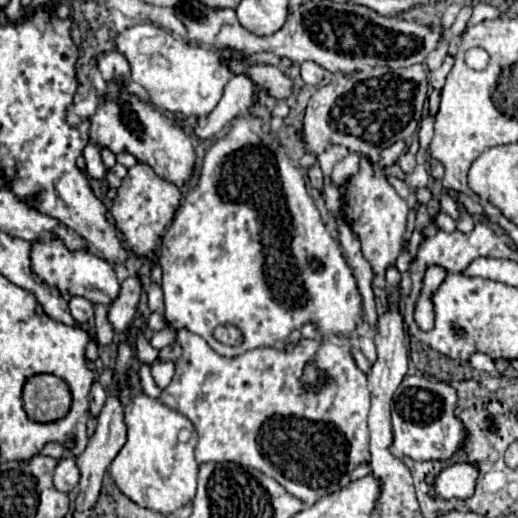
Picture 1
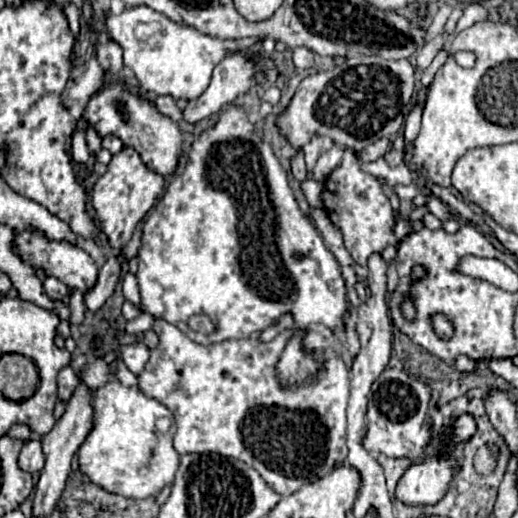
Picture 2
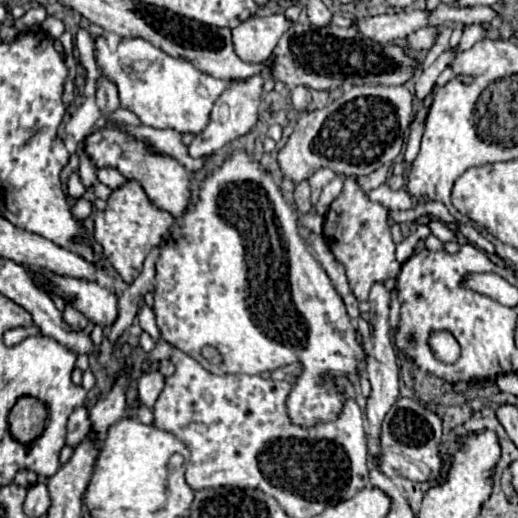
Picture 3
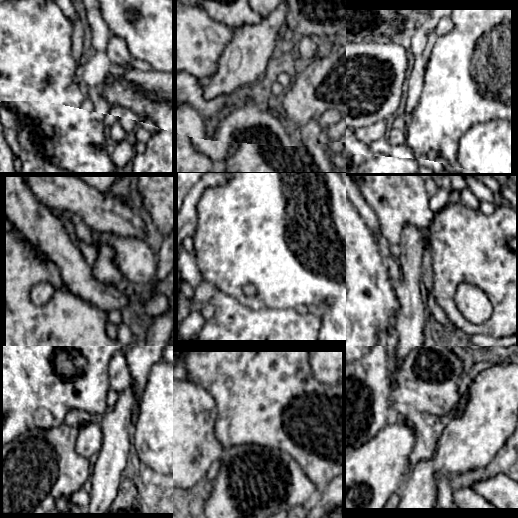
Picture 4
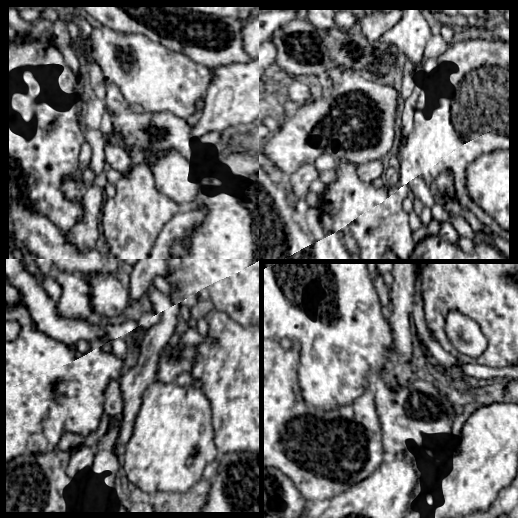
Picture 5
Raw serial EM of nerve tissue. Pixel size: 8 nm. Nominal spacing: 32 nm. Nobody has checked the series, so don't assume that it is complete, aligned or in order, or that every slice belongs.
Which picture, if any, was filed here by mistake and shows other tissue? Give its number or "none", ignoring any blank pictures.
none

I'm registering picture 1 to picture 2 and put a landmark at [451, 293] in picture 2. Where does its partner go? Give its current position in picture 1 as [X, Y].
[465, 296]

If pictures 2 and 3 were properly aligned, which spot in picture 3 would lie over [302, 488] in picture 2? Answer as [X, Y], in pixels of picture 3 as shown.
[325, 513]

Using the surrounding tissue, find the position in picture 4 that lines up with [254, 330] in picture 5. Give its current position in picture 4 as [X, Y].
[265, 311]

